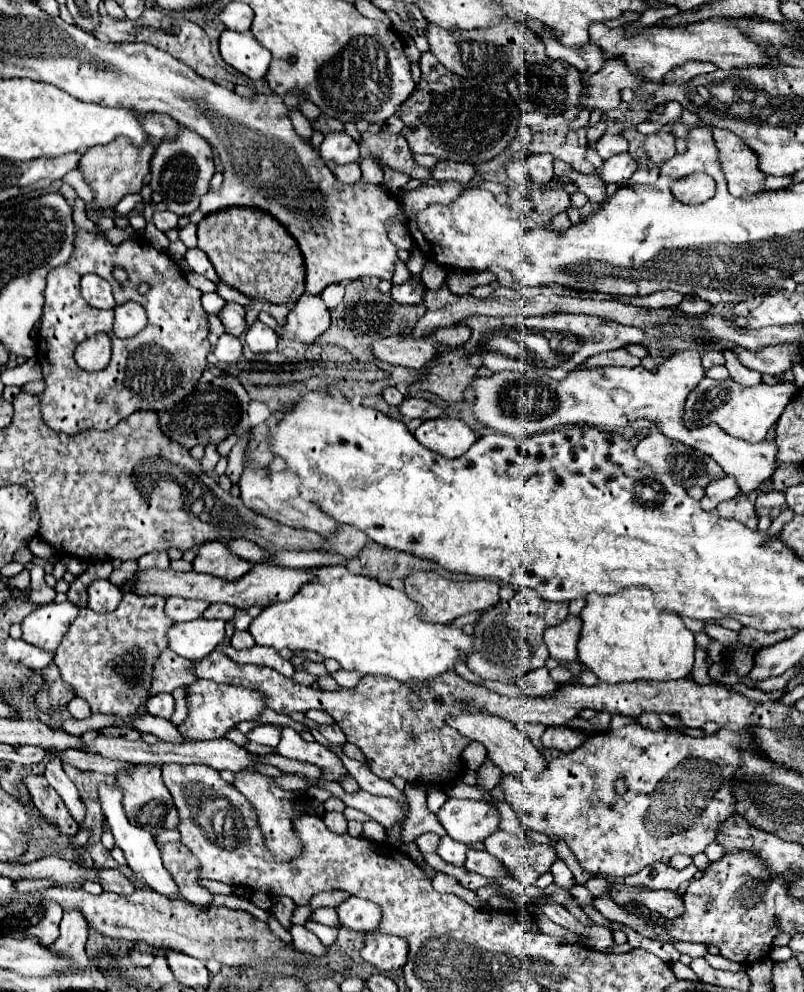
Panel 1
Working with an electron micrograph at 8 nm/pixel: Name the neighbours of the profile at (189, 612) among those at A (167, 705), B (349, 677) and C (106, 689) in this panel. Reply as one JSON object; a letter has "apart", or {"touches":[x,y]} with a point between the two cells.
{"A":"apart","B":"apart","C":{"touches":[165,613]}}

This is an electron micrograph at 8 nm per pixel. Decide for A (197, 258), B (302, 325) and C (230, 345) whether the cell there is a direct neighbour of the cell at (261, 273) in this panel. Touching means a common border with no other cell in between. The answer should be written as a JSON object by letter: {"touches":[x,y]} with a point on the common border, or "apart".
{"A":{"touches":[210,261]},"B":{"touches":[297,300]},"C":"apart"}

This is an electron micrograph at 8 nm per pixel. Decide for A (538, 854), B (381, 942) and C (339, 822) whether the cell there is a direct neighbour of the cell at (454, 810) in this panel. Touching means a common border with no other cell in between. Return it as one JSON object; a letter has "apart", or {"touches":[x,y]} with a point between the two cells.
{"A":{"touches":[490,834]},"B":"apart","C":"apart"}

